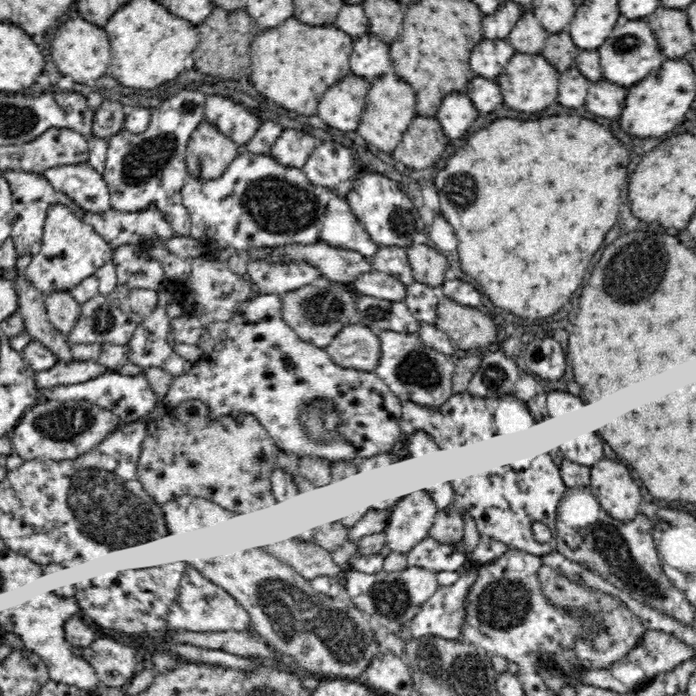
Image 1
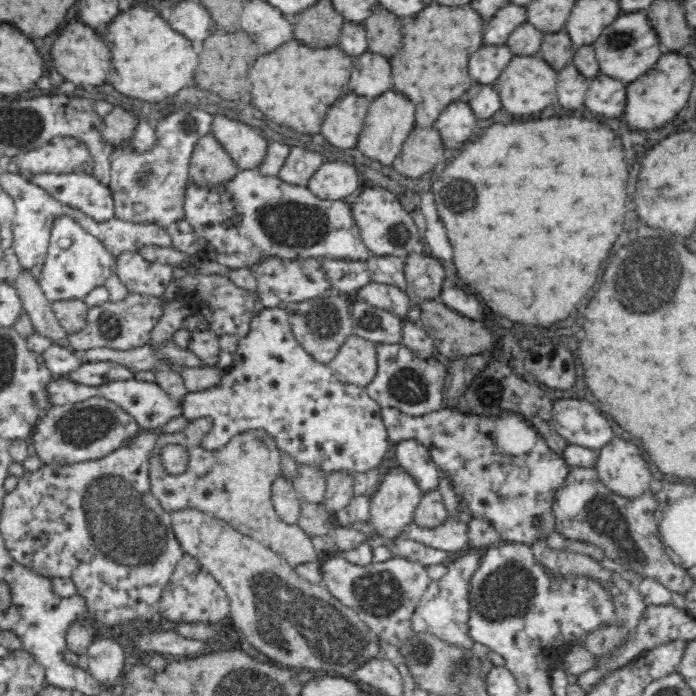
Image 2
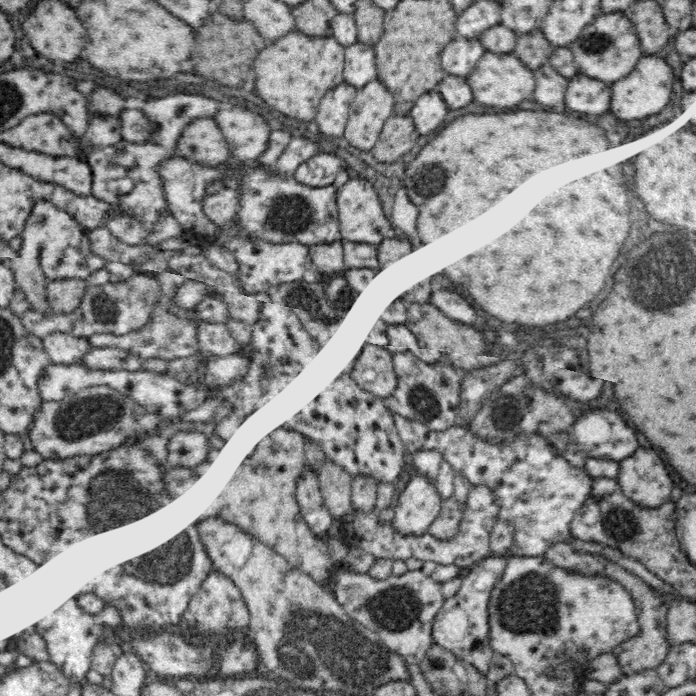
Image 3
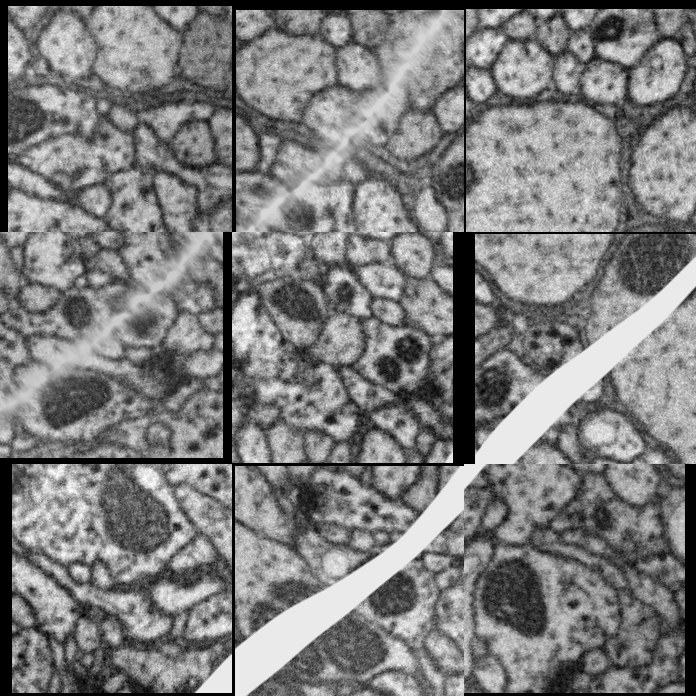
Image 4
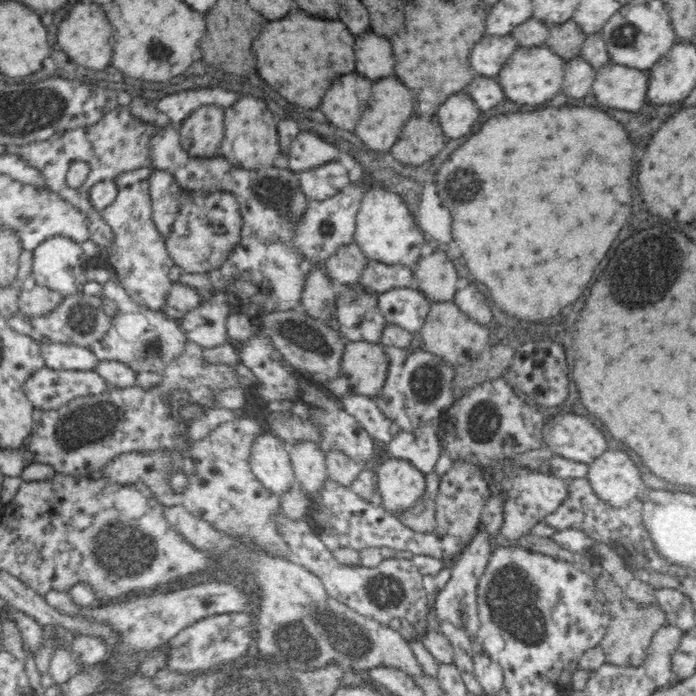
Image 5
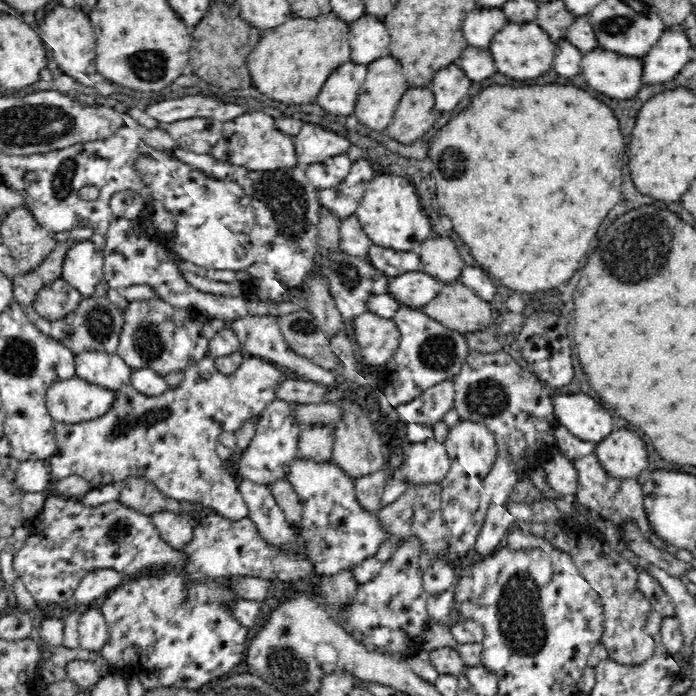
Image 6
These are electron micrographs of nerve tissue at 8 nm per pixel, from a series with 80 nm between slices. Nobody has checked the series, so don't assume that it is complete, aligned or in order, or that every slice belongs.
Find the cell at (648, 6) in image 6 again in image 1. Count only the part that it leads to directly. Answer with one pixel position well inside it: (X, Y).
(631, 50)

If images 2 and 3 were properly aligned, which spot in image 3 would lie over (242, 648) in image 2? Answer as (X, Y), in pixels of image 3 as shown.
(264, 669)

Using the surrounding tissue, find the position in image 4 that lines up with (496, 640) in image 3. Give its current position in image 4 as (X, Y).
(478, 624)

